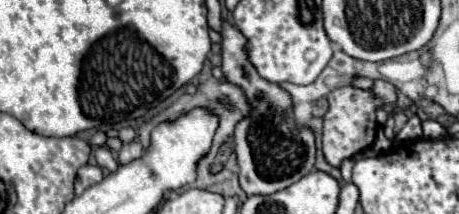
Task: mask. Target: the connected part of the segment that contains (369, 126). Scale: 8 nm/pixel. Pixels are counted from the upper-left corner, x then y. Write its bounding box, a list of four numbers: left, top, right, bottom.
[323,81,397,167]

